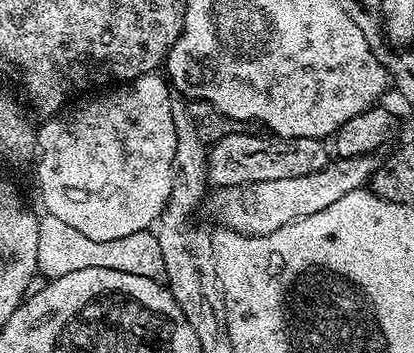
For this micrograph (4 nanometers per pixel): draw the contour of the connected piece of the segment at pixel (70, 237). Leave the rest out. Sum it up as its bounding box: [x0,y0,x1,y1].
[37,214,167,283]

